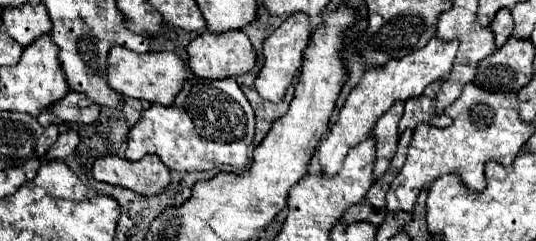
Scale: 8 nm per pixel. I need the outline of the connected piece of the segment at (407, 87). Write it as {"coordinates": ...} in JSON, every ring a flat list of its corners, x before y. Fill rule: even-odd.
{"coordinates":[[433,36,427,42,427,46,419,48,415,54,407,54,405,58,399,58,399,60,389,60,385,66,367,68,363,78,359,80,359,84,347,96,347,100,339,112,339,120,333,124,331,132,319,146,321,174,325,178,331,178,333,174,337,174,343,166,347,152,367,138,367,134,375,128,375,122,393,106,395,100,407,100,407,98,419,96,425,90,425,86,429,86,431,82,435,82,439,78,445,80,453,66,457,48,459,48,459,40,443,42,441,38]]}

